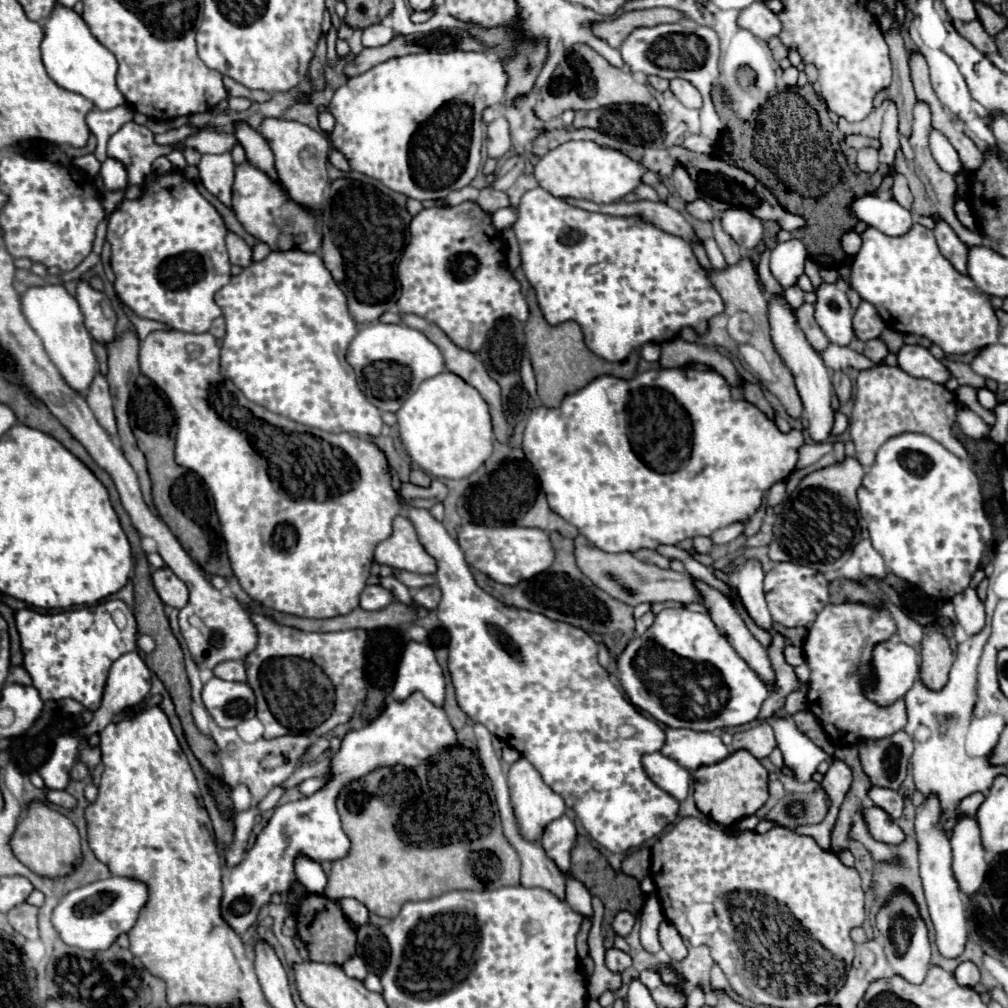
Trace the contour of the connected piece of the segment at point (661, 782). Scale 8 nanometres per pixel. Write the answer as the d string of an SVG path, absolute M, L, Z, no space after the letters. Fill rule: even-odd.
M660 752L644 756L642 764L656 786L660 786L676 800L686 800L690 790L690 772L684 766L676 764L674 760L668 760Z

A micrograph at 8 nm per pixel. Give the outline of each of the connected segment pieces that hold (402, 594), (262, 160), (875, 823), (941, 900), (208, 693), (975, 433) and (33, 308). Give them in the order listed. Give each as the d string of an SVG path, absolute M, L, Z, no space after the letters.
M394 576L380 578L380 584L382 584L384 588L388 588L388 590L394 594L394 598L396 598L396 600L406 602L406 604L412 604L412 600L410 600L410 596L408 596L408 588L406 588L404 584L400 584Z
M236 122L234 124L234 136L242 144L242 148L246 152L246 160L252 166L256 166L258 170L262 170L270 180L280 182L278 172L274 168L272 150L268 148L268 142L262 138L262 134L244 122Z
M868 806L868 808L862 808L862 814L866 818L868 830L870 830L874 840L880 840L880 842L890 844L890 846L898 846L904 842L906 836L902 832L902 828L882 808Z
M928 798L924 806L916 814L916 834L920 844L920 876L924 882L924 894L930 910L930 918L936 930L936 946L944 958L958 958L964 952L968 940L966 928L966 906L962 900L962 892L956 884L952 874L952 852L950 840L944 834L942 818L940 818L940 804L936 798Z
M214 676L202 688L202 702L204 702L206 710L210 712L210 716L214 718L214 722L220 728L234 728L242 720L256 716L256 700L254 700L254 692L252 692L252 688L248 684L226 682L226 680L220 680L220 678Z
M962 408L958 412L958 424L962 428L962 432L974 440L980 440L980 438L986 438L988 432L990 432L990 426L984 424L984 420L974 414L970 408Z
M48 284L48 286L40 286L40 288L28 288L22 294L22 308L24 308L24 316L26 316L28 324L32 324L34 332L42 338L50 360L60 370L66 384L72 390L76 390L80 396L86 396L90 384L96 378L98 362L96 362L96 356L92 350L92 336L84 328L82 312L78 308L76 298L70 296L64 286Z

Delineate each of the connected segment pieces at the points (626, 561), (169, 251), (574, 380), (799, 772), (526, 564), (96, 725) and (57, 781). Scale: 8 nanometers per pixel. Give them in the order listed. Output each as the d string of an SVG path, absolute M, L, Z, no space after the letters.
M576 536L574 544L576 544L574 556L576 556L576 564L578 564L580 572L586 578L590 578L600 590L608 592L612 598L616 598L616 600L620 600L628 606L638 606L642 602L648 602L648 604L668 602L668 600L680 602L680 604L700 602L700 592L696 592L688 572L680 574L680 572L674 572L674 570L664 570L664 568L658 568L654 564L640 562L632 554L604 552L596 546L590 546L584 536Z
M174 170L162 176L152 176L144 184L144 194L140 198L122 200L108 218L106 240L112 246L116 296L140 318L158 320L182 332L208 332L212 320L222 314L214 302L214 294L232 278L230 258L224 242L226 234L228 228L220 212L196 190L194 182L184 178L182 172Z
M532 288L526 294L528 306L530 306L530 318L528 318L526 326L524 326L524 332L526 332L526 348L528 348L530 362L532 362L532 368L534 368L534 376L536 376L536 382L538 382L538 396L540 396L540 402L544 406L558 408L566 394L572 394L572 392L584 388L596 376L610 374L610 376L620 376L624 380L634 378L636 366L638 366L638 360L640 360L638 352L634 352L624 362L608 362L608 360L604 362L604 360L600 360L596 354L592 354L586 348L584 340L582 340L580 326L576 322L562 322L562 324L550 326L544 320L534 294L536 292Z
M770 716L768 720L754 720L751 723L742 726L725 727L723 732L732 735L737 732L747 730L752 725L760 722L768 722L774 732L776 732L776 742L778 748L782 750L784 756L784 764L794 772L794 776L800 782L806 782L812 778L812 774L816 772L816 766L822 761L831 762L833 757L828 756L822 748L818 748L794 722L792 716Z
M464 524L458 528L458 544L462 546L468 564L488 574L492 580L510 586L544 572L554 562L554 550L548 532L540 528L484 528L476 524Z
M128 652L120 656L110 668L102 704L94 712L92 722L82 730L82 734L104 730L114 720L116 714L140 704L148 696L148 692L150 692L150 670L138 656L138 652Z
M60 736L56 740L50 760L38 770L46 788L66 790L66 786L70 784L70 770L74 766L78 742L80 742L80 736Z

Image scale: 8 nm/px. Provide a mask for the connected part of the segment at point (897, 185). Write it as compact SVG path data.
M896 174L894 176L894 186L892 186L892 196L894 200L904 206L906 210L912 208L912 194L910 194L910 188L908 188L908 180L904 174Z

